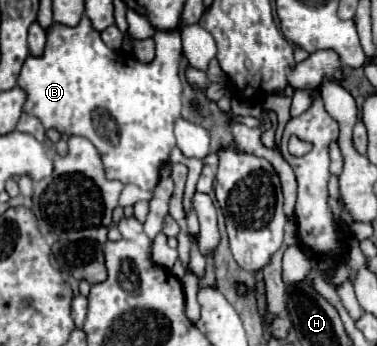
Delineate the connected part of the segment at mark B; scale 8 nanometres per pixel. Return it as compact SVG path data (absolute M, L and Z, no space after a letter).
M83 16L81 22L73 28L53 22L53 26L47 28L47 42L43 54L41 56L29 54L17 78L17 86L27 94L23 110L39 118L45 128L55 128L65 136L73 134L91 140L101 154L101 162L109 180L137 184L145 190L153 190L159 182L159 170L167 162L169 152L175 146L173 126L175 120L181 116L179 102L167 102L167 88L175 90L179 86L177 66L171 66L173 64L171 54L179 52L179 44L181 44L179 30L167 30L167 32L157 30L155 58L153 62L145 64L133 56L109 50L87 16Z

